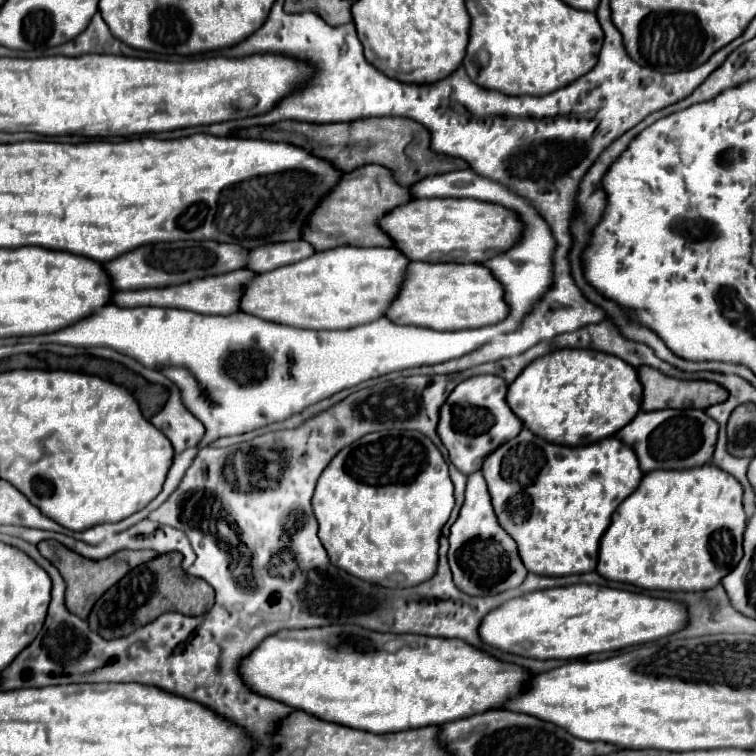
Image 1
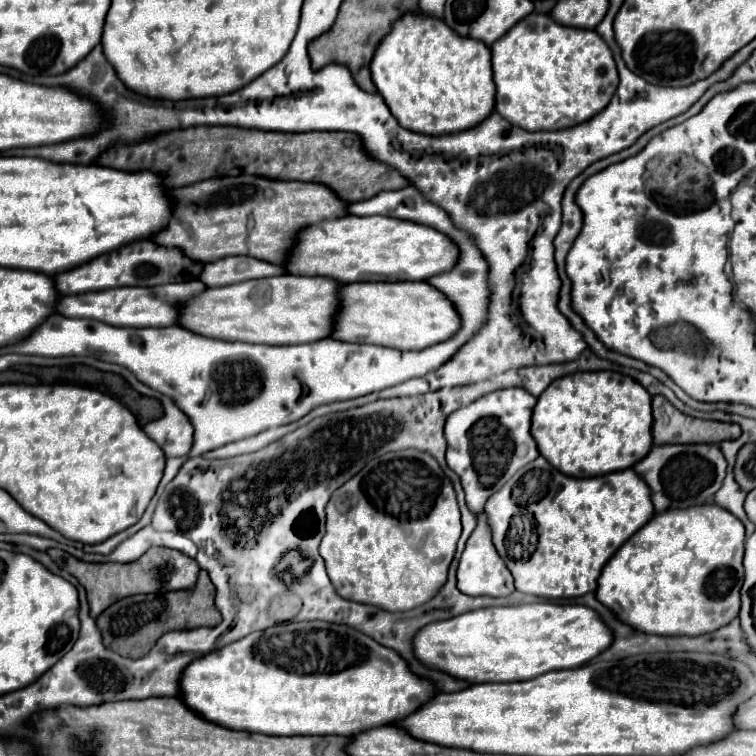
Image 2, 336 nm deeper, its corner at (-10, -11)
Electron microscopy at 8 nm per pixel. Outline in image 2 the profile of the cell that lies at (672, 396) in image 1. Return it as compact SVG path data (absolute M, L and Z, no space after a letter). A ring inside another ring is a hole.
M652 397L654 445L664 443L718 443L740 437L740 425L696 419L680 413L666 397Z

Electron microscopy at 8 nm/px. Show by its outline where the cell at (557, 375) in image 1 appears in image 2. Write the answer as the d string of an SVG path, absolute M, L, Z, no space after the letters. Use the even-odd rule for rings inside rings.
M616 371L574 373L556 379L538 397L532 437L542 457L570 477L596 477L630 469L652 447L652 407L648 391Z

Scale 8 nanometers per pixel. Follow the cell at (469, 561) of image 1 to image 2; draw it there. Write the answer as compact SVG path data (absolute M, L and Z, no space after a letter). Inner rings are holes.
M484 511L478 515L478 525L472 531L466 549L458 563L458 589L464 595L490 595L490 597L506 597L514 591L514 579L508 567L504 567L504 559L500 559L496 547L492 547L492 533L488 531L488 519Z

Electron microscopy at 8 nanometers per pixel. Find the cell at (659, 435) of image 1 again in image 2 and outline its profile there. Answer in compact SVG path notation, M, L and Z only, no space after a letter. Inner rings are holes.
M670 443L654 445L650 453L634 465L634 471L648 483L656 511L670 507L692 507L712 503L714 493L722 487L726 475L726 459L714 443Z

